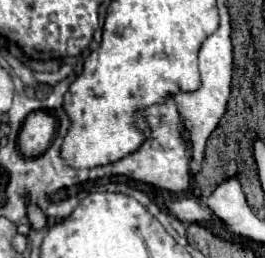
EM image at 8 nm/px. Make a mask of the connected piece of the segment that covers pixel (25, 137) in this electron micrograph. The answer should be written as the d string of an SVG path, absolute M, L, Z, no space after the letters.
M37 110L37 112L29 114L21 126L19 150L27 158L39 156L49 148L53 134L55 134L55 118L49 112Z

